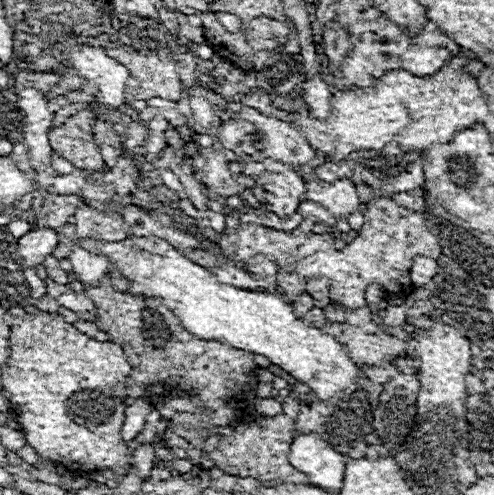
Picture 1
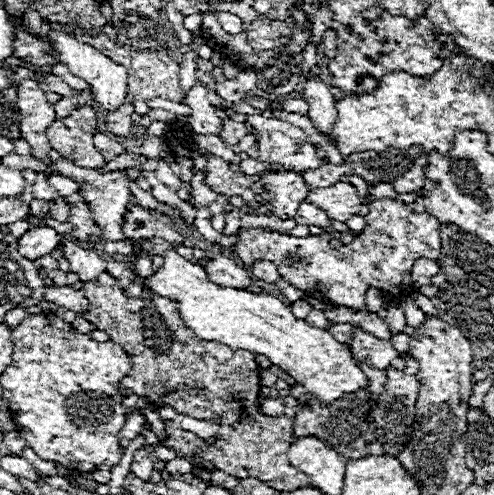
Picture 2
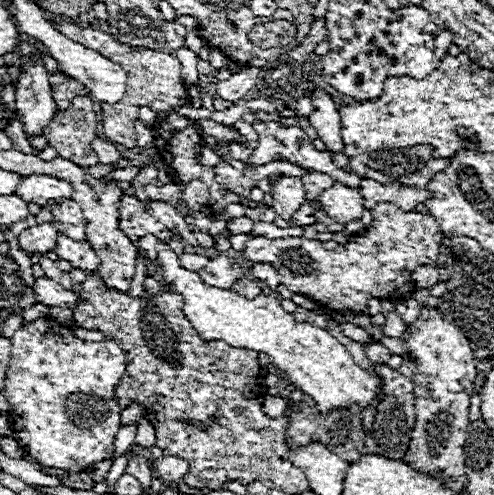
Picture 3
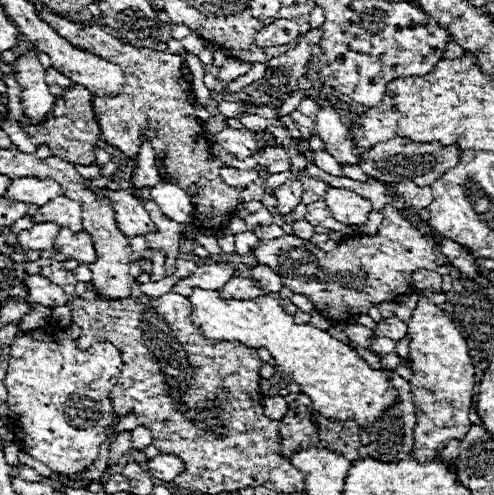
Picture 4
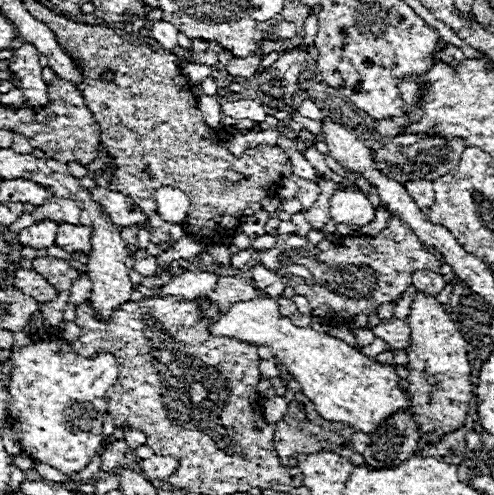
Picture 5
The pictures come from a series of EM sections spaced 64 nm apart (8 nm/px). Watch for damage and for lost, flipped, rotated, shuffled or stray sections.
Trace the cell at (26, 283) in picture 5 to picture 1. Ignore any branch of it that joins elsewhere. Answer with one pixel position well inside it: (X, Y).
(83, 307)

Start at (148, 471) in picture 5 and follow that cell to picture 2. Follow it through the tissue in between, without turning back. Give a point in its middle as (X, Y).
(182, 466)

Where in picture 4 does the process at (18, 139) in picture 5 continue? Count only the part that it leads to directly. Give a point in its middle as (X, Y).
(20, 140)

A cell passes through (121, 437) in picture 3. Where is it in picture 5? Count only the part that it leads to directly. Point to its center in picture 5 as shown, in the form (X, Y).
(112, 459)

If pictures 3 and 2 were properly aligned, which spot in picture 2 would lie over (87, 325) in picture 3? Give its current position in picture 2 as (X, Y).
(87, 325)

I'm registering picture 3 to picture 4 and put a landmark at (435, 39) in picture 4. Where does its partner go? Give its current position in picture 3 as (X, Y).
(435, 39)

